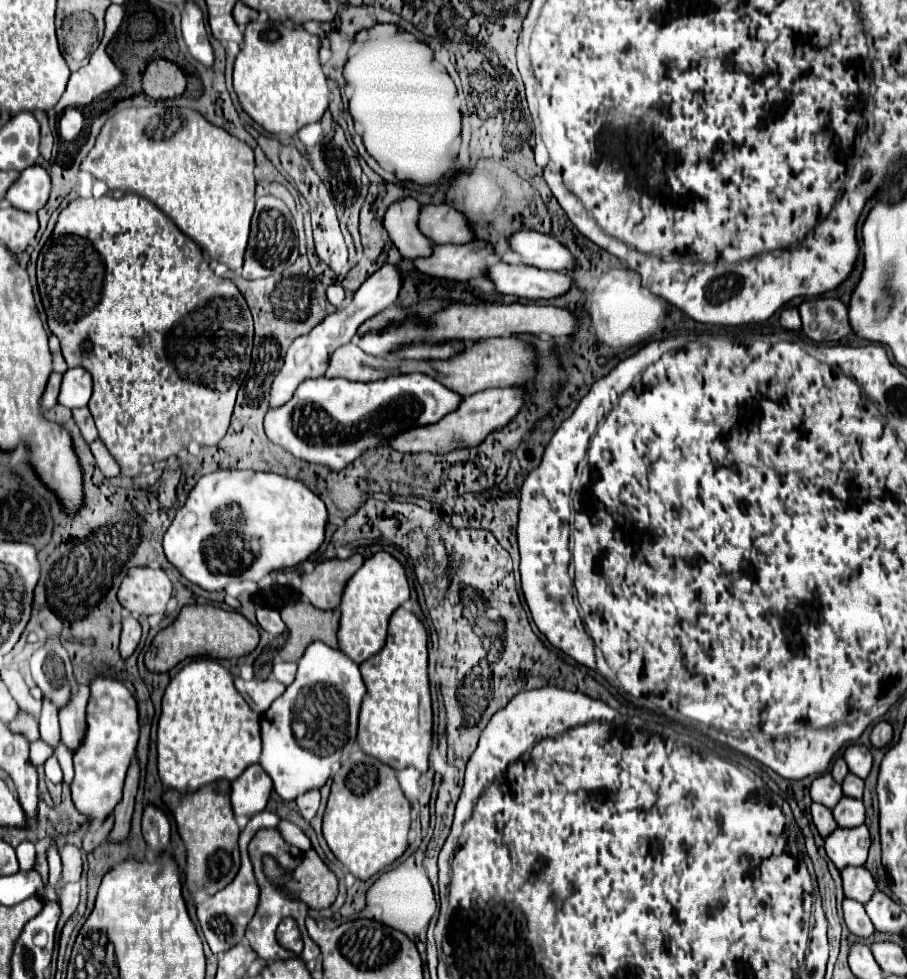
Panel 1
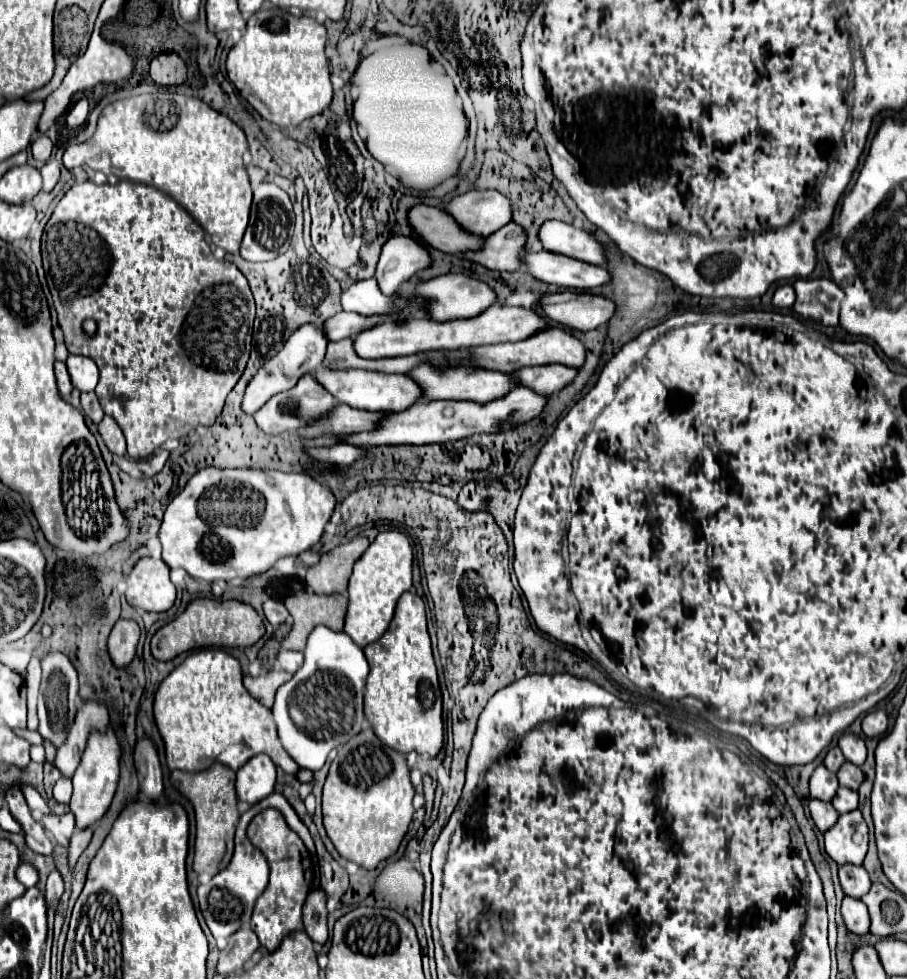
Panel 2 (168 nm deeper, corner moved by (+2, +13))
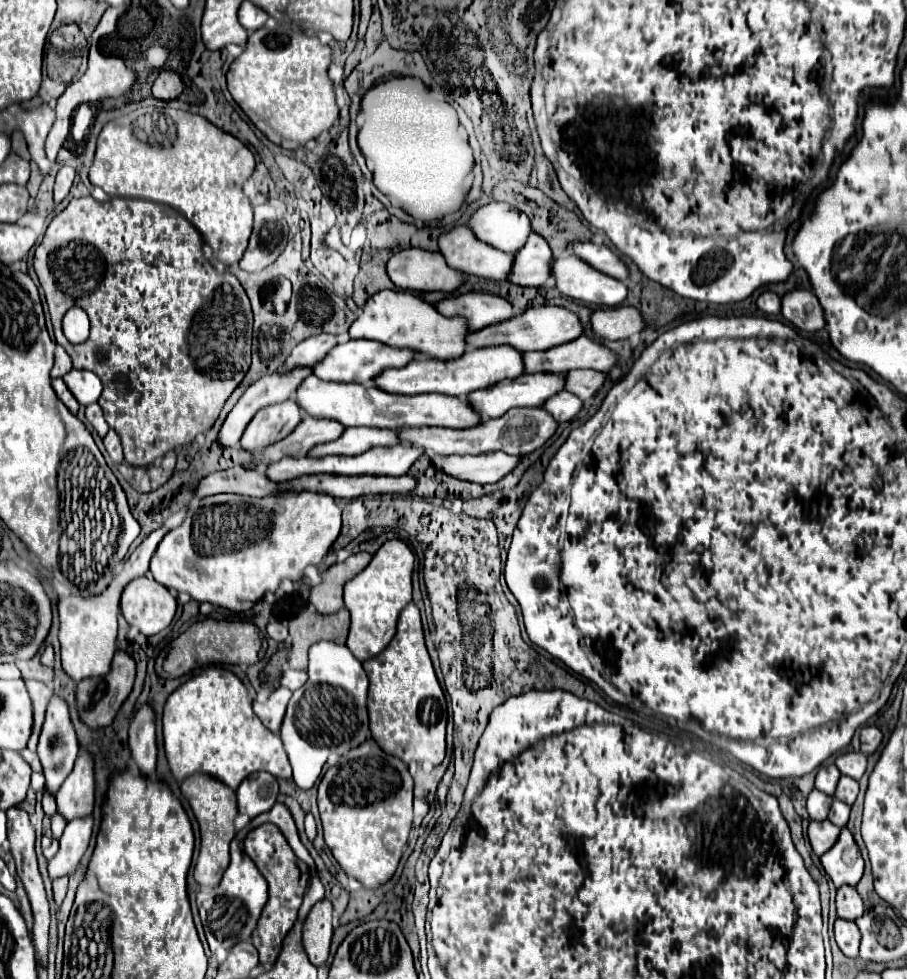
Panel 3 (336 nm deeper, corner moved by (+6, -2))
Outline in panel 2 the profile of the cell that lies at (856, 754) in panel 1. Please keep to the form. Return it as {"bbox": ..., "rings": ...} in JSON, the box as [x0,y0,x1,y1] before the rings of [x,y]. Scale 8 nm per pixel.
{"bbox":[838,732,866,766],"rings":[[[844,732],[838,740],[838,746],[844,754],[844,758],[856,766],[862,766],[864,760],[866,760],[866,744],[860,736],[856,734],[850,734],[850,732]]]}

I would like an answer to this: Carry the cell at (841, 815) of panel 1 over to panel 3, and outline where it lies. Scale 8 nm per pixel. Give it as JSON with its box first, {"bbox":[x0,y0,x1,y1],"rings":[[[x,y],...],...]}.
{"bbox":[828,799,850,827],"rings":[[[834,799],[828,819],[830,819],[834,825],[838,825],[838,827],[844,827],[844,825],[848,823],[848,815],[850,815],[850,807],[848,807],[846,803],[842,803],[842,801]]]}

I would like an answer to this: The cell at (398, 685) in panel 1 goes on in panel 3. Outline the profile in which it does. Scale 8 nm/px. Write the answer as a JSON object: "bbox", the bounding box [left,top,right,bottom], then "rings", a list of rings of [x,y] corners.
{"bbox":[364,603,446,765],"rings":[[[414,603],[404,607],[404,611],[400,613],[398,631],[392,643],[376,657],[364,661],[364,667],[370,679],[370,731],[382,751],[398,755],[404,763],[430,761],[434,765],[440,765],[446,757],[446,697],[424,645],[420,611]]]}

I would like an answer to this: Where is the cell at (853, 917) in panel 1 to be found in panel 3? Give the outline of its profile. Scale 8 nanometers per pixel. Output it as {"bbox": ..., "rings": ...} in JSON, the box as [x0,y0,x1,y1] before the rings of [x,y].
{"bbox":[834,919,860,957],"rings":[[[836,919],[834,923],[834,937],[840,947],[840,951],[846,957],[858,957],[858,947],[860,947],[860,931],[854,921],[846,919]]]}

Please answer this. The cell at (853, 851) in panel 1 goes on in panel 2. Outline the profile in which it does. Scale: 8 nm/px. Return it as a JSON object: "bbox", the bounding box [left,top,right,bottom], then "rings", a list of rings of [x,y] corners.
{"bbox":[824,810,868,864],"rings":[[[860,810],[842,814],[824,834],[826,854],[836,864],[862,864],[868,850],[868,826]]]}

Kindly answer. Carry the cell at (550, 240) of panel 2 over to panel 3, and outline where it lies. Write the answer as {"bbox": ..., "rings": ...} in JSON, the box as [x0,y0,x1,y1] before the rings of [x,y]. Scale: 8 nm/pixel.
{"bbox":[572,241,630,281],"rings":[[[584,241],[584,243],[574,243],[572,251],[574,251],[574,255],[584,259],[598,271],[602,271],[614,279],[626,281],[630,277],[628,265],[606,245],[596,245],[592,241]]]}

